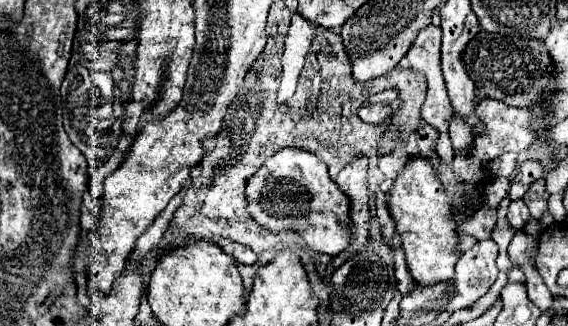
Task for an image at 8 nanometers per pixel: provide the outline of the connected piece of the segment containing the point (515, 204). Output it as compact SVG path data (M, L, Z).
M513 200L507 208L507 220L513 226L513 230L521 230L529 218L529 208L523 200Z

